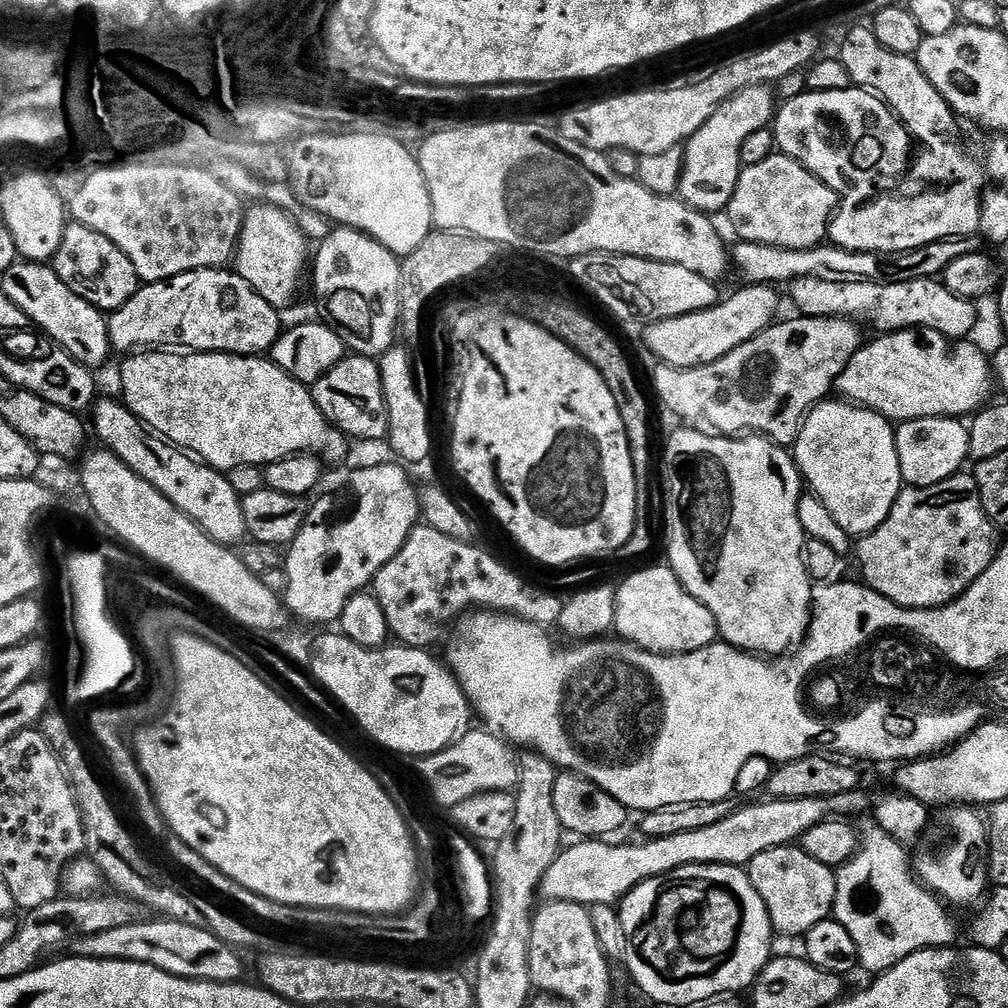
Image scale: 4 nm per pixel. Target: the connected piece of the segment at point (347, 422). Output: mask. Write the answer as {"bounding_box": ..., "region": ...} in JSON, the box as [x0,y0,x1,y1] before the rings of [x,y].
{"bounding_box":[310,354,389,441],"region":[[[359,354],[345,355],[338,366],[334,366],[334,370],[330,370],[322,378],[318,378],[316,384],[311,385],[310,391],[318,410],[329,424],[339,428],[353,441],[389,439],[388,403],[379,359]]]}

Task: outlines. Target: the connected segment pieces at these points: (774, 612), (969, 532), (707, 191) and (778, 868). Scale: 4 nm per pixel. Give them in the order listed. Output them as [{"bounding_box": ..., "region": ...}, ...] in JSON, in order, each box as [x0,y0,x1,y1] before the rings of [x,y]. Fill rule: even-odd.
[{"bounding_box":[658,426,814,658],"region":[[[692,426],[681,427],[681,432],[672,436],[672,441],[664,448],[664,465],[659,465],[658,480],[662,485],[662,544],[668,547],[667,567],[680,579],[682,586],[716,619],[716,631],[723,643],[741,648],[765,658],[780,658],[791,653],[797,646],[803,644],[808,635],[808,623],[812,620],[812,593],[814,581],[808,575],[804,565],[804,545],[806,537],[802,530],[802,522],[798,518],[798,502],[802,495],[802,477],[796,466],[793,453],[787,447],[775,444],[766,436],[744,434],[739,438],[709,434]]]},{"bounding_box":[854,474,1002,608],"region":[[[972,474],[964,475],[954,475],[946,482],[938,482],[938,486],[926,486],[925,488],[901,487],[886,522],[882,522],[882,526],[878,526],[878,530],[859,537],[858,543],[855,545],[854,556],[860,559],[860,572],[864,575],[861,576],[863,583],[873,588],[878,594],[890,598],[890,602],[894,602],[903,608],[941,608],[943,604],[948,604],[951,600],[957,600],[980,577],[982,570],[986,570],[986,566],[990,566],[990,562],[994,562],[997,552],[1000,551],[1002,540],[998,535],[996,525],[992,523],[986,510],[983,509],[982,498],[979,496],[979,490],[976,489],[975,477]]]},{"bounding_box":[679,84,778,214],"region":[[[759,84],[753,88],[742,90],[733,100],[727,100],[725,104],[686,142],[684,148],[684,173],[680,179],[679,199],[692,208],[705,214],[723,213],[727,209],[730,198],[736,189],[736,183],[742,171],[740,155],[742,154],[742,142],[754,134],[754,130],[762,130],[773,123],[778,111],[778,100],[771,87]]]},{"bounding_box":[746,848,836,938],"region":[[[771,848],[746,865],[754,890],[766,902],[773,933],[784,938],[803,938],[818,922],[833,915],[836,894],[836,872],[818,858],[810,858],[803,848]]]}]

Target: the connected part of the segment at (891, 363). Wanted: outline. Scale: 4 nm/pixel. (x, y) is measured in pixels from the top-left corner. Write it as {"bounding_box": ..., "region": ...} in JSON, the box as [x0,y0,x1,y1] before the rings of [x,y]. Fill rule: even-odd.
{"bounding_box":[834,328,994,422],"region":[[[904,328],[901,332],[885,332],[860,345],[858,354],[850,358],[846,370],[834,385],[843,399],[869,408],[893,422],[951,416],[964,418],[975,414],[989,403],[988,395],[994,392],[994,377],[989,353],[983,352],[971,339],[947,340],[933,328]]]}

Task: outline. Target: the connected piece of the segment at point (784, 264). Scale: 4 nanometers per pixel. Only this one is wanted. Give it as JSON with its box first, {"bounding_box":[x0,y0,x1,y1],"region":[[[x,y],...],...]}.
{"bounding_box":[730,235,982,286],"region":[[[975,235],[971,236],[951,236],[949,240],[939,240],[938,242],[930,242],[926,246],[918,246],[918,250],[902,250],[901,252],[847,252],[841,248],[837,248],[835,244],[831,242],[825,242],[820,245],[819,248],[807,248],[806,250],[786,250],[782,246],[766,246],[765,244],[750,244],[747,242],[737,243],[737,248],[734,247],[730,252],[730,260],[734,265],[735,271],[736,268],[740,271],[740,276],[744,279],[743,283],[748,286],[784,286],[791,285],[792,281],[797,280],[798,278],[806,278],[814,276],[816,278],[822,278],[823,280],[861,280],[862,282],[874,282],[875,284],[901,284],[902,282],[910,282],[911,280],[934,280],[940,277],[943,277],[946,266],[950,266],[950,262],[956,261],[958,258],[962,258],[966,254],[971,252],[981,251],[982,244]]]}

